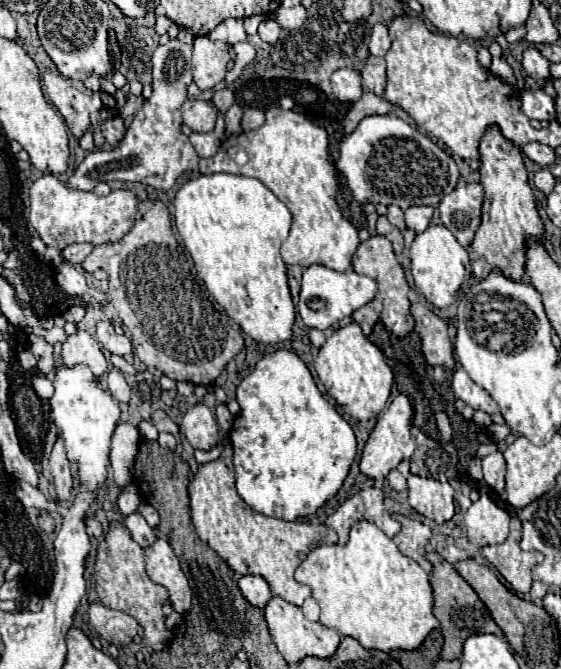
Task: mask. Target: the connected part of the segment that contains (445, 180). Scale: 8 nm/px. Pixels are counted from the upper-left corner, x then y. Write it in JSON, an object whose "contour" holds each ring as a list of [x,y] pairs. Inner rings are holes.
{"contour":[[[394,114],[366,116],[340,144],[340,160],[336,166],[346,176],[352,196],[360,204],[396,204],[402,210],[420,204],[438,206],[456,188],[460,178],[458,166],[446,150]]]}

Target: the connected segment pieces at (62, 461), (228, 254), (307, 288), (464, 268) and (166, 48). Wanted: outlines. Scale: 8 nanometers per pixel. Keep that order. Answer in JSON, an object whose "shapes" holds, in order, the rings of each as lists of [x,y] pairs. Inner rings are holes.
{"shapes":[[[[60,438],[56,440],[54,450],[50,454],[50,472],[54,478],[58,502],[68,502],[72,496],[72,470],[70,470],[70,462],[66,460],[64,442]]],[[[210,174],[186,180],[174,198],[174,220],[178,234],[190,252],[198,276],[204,280],[208,292],[226,310],[226,314],[240,324],[244,334],[262,344],[284,342],[292,336],[294,304],[288,290],[286,264],[280,256],[280,244],[288,236],[292,214],[260,180],[236,174]]],[[[314,264],[308,266],[302,274],[302,290],[300,290],[300,302],[298,302],[298,312],[308,328],[316,330],[326,330],[340,322],[346,316],[352,316],[354,310],[362,308],[376,296],[376,282],[368,276],[360,276],[354,270],[346,272],[336,272],[326,266]]],[[[430,224],[410,246],[412,276],[418,292],[436,308],[448,308],[454,304],[456,294],[464,280],[470,276],[470,258],[466,248],[462,248],[452,232],[442,224]]],[[[170,40],[164,46],[158,46],[152,54],[152,96],[142,104],[142,108],[136,112],[132,124],[128,126],[122,142],[110,150],[94,150],[90,152],[82,164],[76,168],[74,176],[68,178],[68,186],[78,188],[78,190],[92,190],[98,182],[112,182],[112,180],[122,180],[122,182],[142,182],[144,186],[152,186],[156,190],[168,190],[176,184],[176,178],[182,176],[184,172],[194,172],[198,170],[198,154],[192,148],[188,136],[182,134],[182,114],[180,108],[186,102],[186,88],[192,82],[192,46],[182,44],[178,40]]]]}

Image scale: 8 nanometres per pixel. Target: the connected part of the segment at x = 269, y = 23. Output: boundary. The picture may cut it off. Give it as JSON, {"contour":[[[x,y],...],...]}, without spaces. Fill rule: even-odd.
{"contour":[[[266,18],[266,20],[258,26],[260,38],[262,38],[264,42],[268,42],[268,44],[276,44],[276,40],[280,38],[280,32],[282,32],[282,28],[280,28],[278,22],[272,20],[272,18]]]}

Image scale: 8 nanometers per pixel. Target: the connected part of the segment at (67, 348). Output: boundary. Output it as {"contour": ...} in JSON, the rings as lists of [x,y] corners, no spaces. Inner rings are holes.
{"contour":[[[78,328],[78,332],[68,336],[66,342],[62,344],[62,360],[68,366],[86,364],[86,366],[90,366],[94,376],[102,376],[108,368],[100,342],[82,328]]]}

